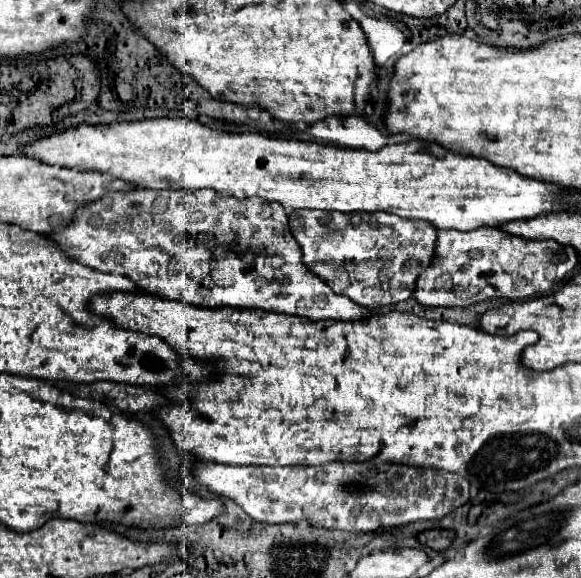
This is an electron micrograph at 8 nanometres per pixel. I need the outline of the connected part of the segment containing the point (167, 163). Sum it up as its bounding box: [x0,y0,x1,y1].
[20,119,564,229]

